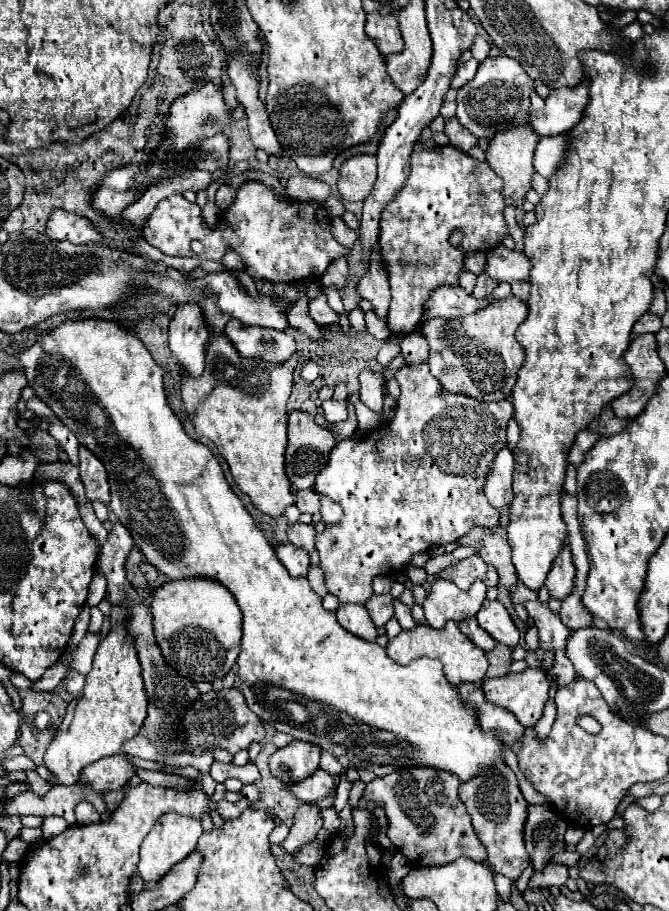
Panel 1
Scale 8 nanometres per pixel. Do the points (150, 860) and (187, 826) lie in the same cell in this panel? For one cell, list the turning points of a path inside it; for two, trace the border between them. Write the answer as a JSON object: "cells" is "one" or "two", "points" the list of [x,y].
{"cells":"one","points":[[166,839]]}

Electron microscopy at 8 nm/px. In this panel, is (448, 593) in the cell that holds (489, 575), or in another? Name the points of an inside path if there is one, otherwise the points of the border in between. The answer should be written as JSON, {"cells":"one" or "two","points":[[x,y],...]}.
{"cells":"two","points":[[437,577],[452,581],[463,591],[469,590],[476,580],[481,580],[488,588]]}

